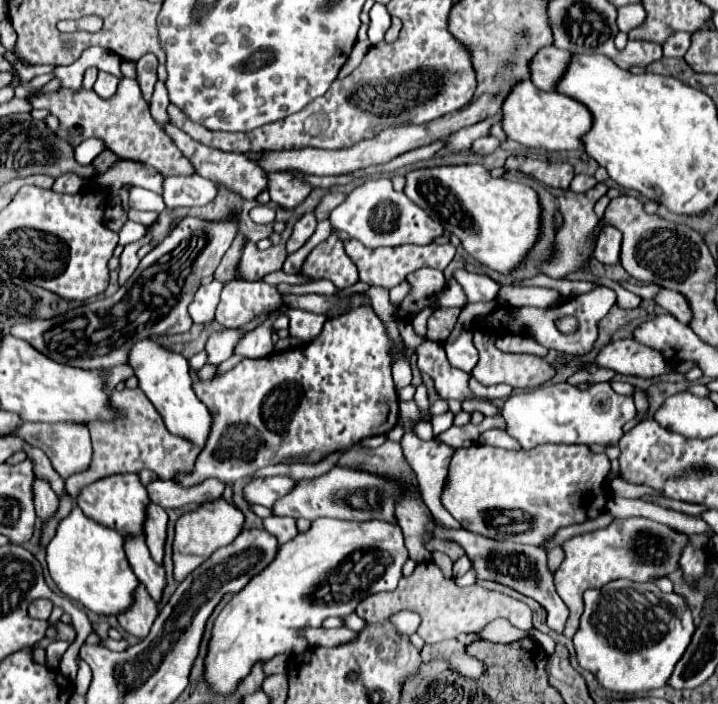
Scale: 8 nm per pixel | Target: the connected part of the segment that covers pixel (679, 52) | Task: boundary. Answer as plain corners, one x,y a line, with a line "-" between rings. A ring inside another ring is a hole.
677,33
675,37
669,37
667,43
663,45
663,55
665,57
683,57
689,49
691,35
689,33

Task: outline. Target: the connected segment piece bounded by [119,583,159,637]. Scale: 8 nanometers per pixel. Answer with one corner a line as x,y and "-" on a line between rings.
139,583
133,593
131,609
119,615
119,625
135,637
147,637
157,615
159,615
159,603
153,601
147,589
143,589
143,583

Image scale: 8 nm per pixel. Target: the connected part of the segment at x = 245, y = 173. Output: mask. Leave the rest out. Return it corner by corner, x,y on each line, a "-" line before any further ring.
167,123
165,127
165,133
171,137
171,141
179,147
179,151
191,161
193,169
201,175
201,177
207,177
239,195
243,195
245,199
255,199
263,189
267,189
267,175
263,173
263,169
259,169
257,163
249,161
245,155
237,155
237,153
225,153
225,151
219,151
219,149
211,149
211,147
205,147
197,141
193,141
191,137
187,137
181,129
177,129
175,125

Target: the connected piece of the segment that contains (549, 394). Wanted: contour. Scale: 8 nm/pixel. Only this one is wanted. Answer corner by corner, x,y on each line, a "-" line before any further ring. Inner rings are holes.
569,383
543,385
533,391
515,393
503,403
503,419
507,423
507,435
517,439
523,449
533,449
541,443
569,443
569,445
617,445
623,425
635,419
637,409
633,405
633,395
617,395
609,383
591,385
587,389
577,389

